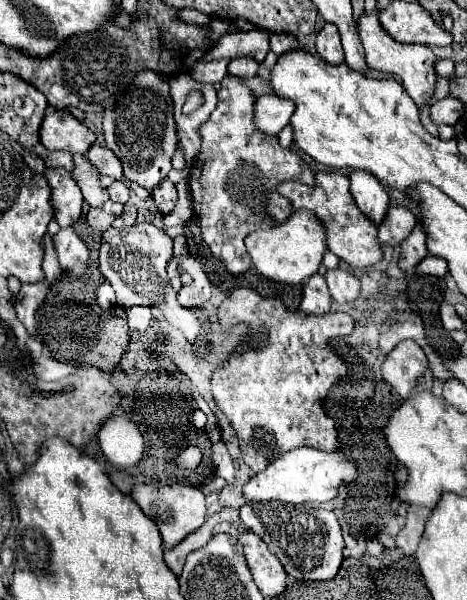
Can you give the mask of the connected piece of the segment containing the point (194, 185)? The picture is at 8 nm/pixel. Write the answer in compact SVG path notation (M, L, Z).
M227 75L221 83L221 91L223 93L217 95L219 97L217 109L211 113L209 121L205 125L201 125L203 147L201 147L201 153L197 155L193 167L189 169L189 175L191 175L189 191L193 197L193 211L201 225L203 241L209 245L211 253L225 263L227 271L243 273L251 265L251 259L245 251L243 239L255 229L267 229L267 227L273 227L273 225L285 221L293 211L291 203L277 193L275 185L279 185L281 181L303 181L307 185L313 185L313 171L295 151L281 149L281 145L277 143L277 137L263 135L255 129L255 123L253 123L255 97L251 95L249 87L239 77Z

